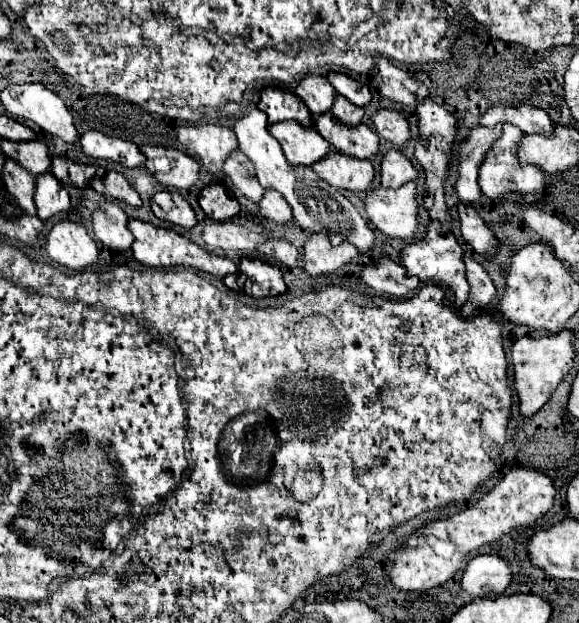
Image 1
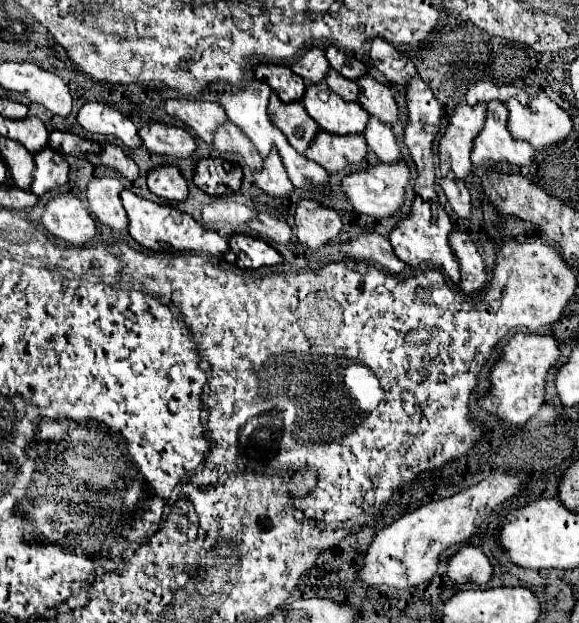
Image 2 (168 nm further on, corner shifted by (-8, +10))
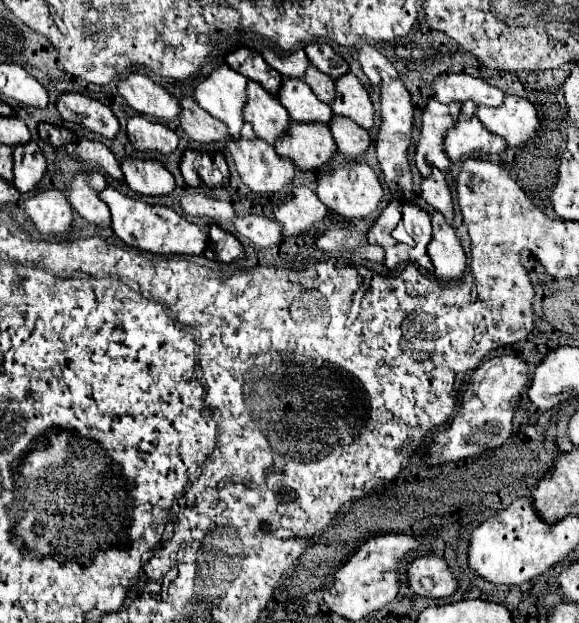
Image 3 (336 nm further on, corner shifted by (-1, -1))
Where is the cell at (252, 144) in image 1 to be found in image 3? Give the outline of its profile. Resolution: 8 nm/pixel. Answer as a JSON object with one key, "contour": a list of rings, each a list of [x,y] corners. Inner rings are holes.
{"contour":[[[219,66],[209,78],[197,84],[195,100],[213,118],[225,122],[229,132],[239,140],[243,120],[243,108],[247,100],[247,78],[233,72],[229,66]]]}

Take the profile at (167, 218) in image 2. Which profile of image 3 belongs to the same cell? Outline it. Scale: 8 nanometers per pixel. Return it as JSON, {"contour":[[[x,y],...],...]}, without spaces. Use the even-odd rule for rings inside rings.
{"contour":[[[111,186],[105,188],[99,196],[111,210],[113,232],[127,246],[139,248],[149,254],[159,254],[159,256],[169,256],[169,254],[201,256],[207,250],[207,234],[203,230],[199,230],[199,226],[187,222],[183,216],[175,214],[171,208],[151,206],[151,204],[145,204],[143,200],[133,200]]]}

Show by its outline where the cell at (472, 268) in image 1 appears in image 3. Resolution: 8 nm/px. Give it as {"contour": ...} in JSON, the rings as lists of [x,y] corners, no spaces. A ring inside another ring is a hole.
{"contour":[[[435,212],[431,216],[431,220],[433,220],[433,240],[427,248],[427,252],[435,266],[435,276],[443,282],[459,280],[467,266],[465,252],[455,236],[451,224],[447,224],[447,220],[439,212]]]}

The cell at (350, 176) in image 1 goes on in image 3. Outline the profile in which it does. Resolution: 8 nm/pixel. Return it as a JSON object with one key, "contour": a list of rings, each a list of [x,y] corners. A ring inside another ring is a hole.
{"contour":[[[293,122],[289,136],[277,142],[275,150],[279,156],[289,158],[297,170],[315,172],[335,156],[337,142],[333,140],[329,126],[325,124]]]}

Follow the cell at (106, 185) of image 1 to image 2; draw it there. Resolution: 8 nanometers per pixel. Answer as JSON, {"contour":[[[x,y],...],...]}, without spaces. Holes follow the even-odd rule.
{"contour":[[[106,143],[100,153],[86,153],[86,159],[92,165],[108,165],[108,167],[120,171],[120,175],[124,175],[128,181],[138,179],[138,165],[118,145]]]}

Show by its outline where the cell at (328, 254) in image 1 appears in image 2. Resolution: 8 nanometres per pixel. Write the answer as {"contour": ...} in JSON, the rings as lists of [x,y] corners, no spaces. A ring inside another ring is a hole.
{"contour":[[[300,197],[296,201],[296,235],[298,241],[310,249],[324,247],[330,239],[336,239],[342,231],[338,213],[314,199]]]}

